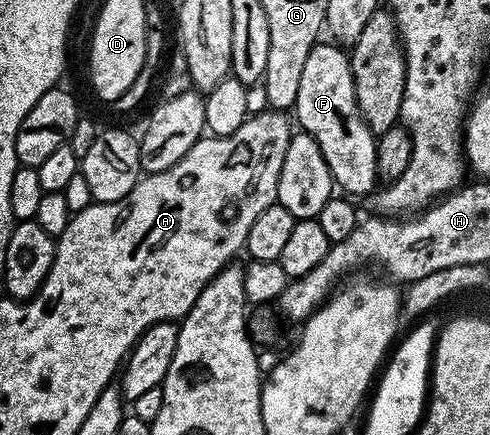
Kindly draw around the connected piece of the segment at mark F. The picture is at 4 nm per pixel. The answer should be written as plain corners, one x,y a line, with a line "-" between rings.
336,43
328,44
314,45
311,55
307,55
307,64
299,78
299,99
295,106
297,121
301,124
298,126
313,136
315,143
319,143
319,151
323,151
323,159
327,159
327,167
338,190
349,195
369,195
379,185
377,137
369,130
359,111
349,53

